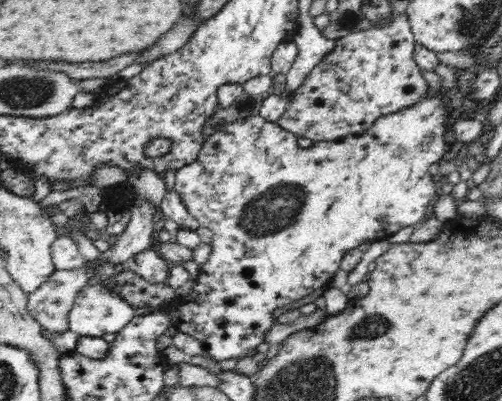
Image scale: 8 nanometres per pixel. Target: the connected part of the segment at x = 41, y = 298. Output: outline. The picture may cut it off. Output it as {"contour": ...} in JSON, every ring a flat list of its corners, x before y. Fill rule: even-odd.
{"contour":[[88,265,81,271,55,270,46,278,46,282,42,282,29,294,29,313,39,322,45,334,59,335,69,328,68,312,74,304,76,294,99,278,96,273,88,270]]}

